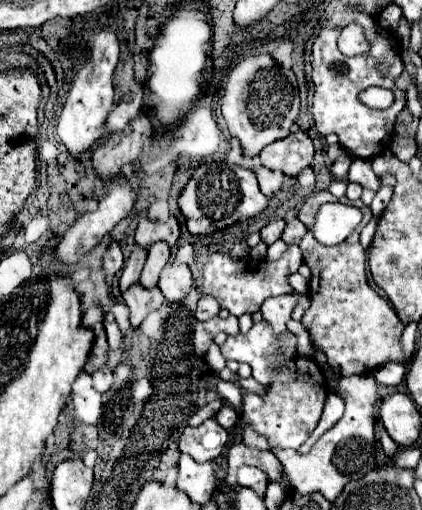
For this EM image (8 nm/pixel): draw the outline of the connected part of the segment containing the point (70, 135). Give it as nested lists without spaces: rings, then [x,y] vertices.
[[[101,30],[95,34],[95,44],[91,48],[89,64],[83,66],[75,80],[71,82],[67,100],[63,104],[61,116],[57,120],[57,136],[65,144],[71,156],[79,156],[87,152],[105,136],[105,120],[113,106],[113,70],[119,60],[119,42],[117,36],[109,30]]]

